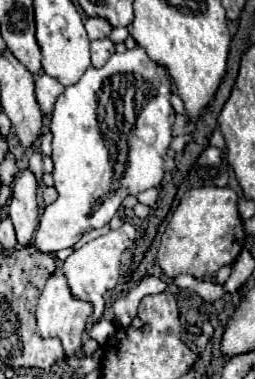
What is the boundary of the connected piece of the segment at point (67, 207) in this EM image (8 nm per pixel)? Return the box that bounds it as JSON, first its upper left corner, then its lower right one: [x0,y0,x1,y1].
[33,46,175,254]

